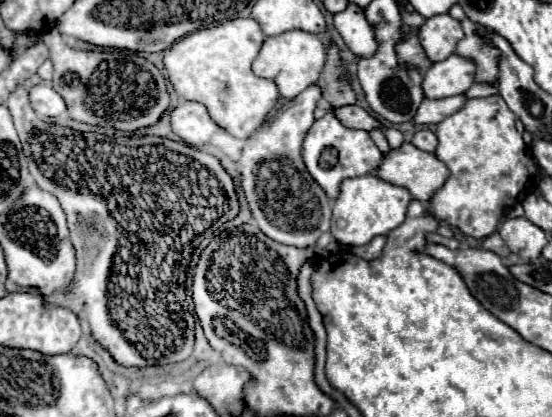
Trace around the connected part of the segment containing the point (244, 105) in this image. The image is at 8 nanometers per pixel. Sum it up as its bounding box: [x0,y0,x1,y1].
[164,17,280,139]

